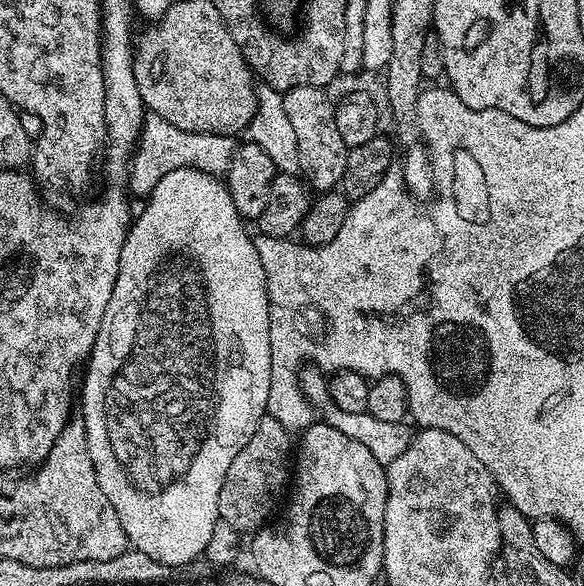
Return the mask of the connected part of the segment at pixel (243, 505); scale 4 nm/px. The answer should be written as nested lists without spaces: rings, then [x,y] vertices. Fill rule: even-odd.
[[[266,414],[263,420],[253,429],[253,437],[233,457],[233,465],[229,465],[229,473],[225,473],[225,481],[221,485],[219,498],[219,518],[222,522],[233,525],[240,533],[254,533],[268,522],[271,510],[289,483],[289,460],[293,455],[292,432],[281,425],[273,416]]]

